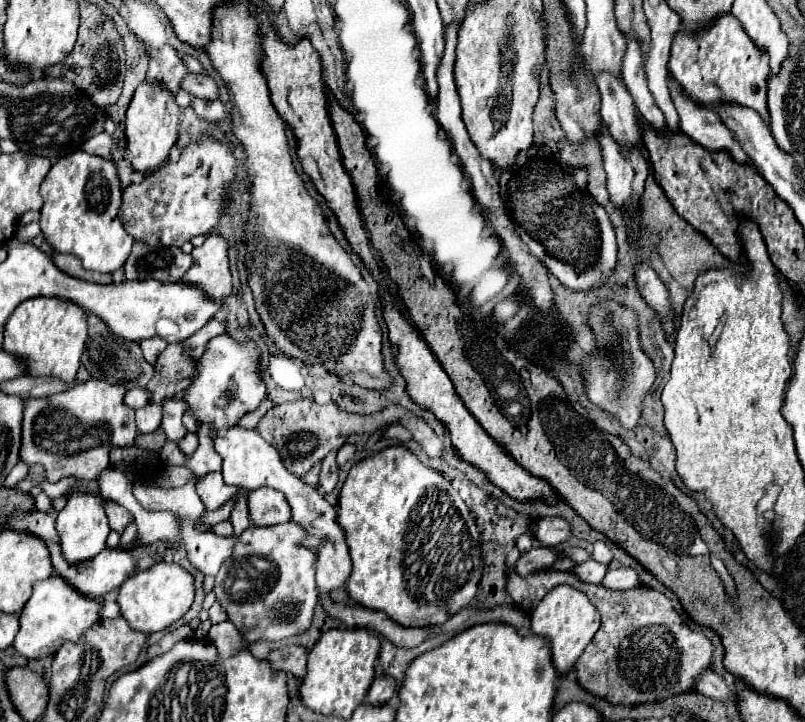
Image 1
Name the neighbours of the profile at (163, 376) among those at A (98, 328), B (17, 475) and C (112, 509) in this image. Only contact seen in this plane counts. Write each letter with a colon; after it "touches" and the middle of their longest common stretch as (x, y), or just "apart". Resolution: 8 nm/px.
A: touches (151, 377)
B: apart
C: apart

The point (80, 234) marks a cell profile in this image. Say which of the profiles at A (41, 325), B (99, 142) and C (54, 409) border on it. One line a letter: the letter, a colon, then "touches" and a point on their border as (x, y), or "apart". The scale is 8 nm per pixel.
A: apart
B: touches (93, 154)
C: apart

